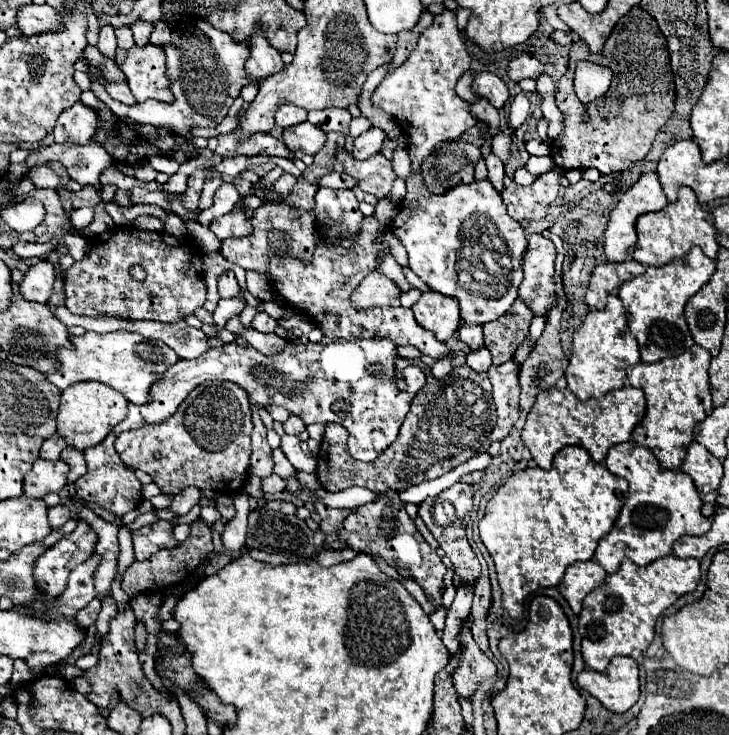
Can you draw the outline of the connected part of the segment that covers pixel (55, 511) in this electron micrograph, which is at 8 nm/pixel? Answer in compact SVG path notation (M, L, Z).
M58 504L58 506L48 510L48 518L50 518L52 530L60 530L70 520L70 516L72 516L72 510L68 506L64 506L64 504Z

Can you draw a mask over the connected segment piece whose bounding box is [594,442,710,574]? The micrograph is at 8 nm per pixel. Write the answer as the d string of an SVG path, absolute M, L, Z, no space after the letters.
M630 442L616 444L608 450L604 464L630 484L628 500L624 502L612 532L600 540L594 554L594 560L608 574L618 570L624 558L630 558L638 566L646 566L656 558L668 556L674 540L680 536L698 536L710 528L710 520L700 514L702 500L692 478L680 470L662 468L648 448Z

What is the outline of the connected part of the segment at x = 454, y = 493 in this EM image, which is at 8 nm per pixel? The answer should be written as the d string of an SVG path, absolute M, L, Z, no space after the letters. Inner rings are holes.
M456 482L454 486L446 488L436 498L426 498L418 508L420 518L426 522L428 530L434 534L434 538L438 540L438 544L444 548L446 556L454 564L454 572L456 572L454 574L454 586L458 582L478 580L478 576L480 576L480 562L478 562L478 558L476 558L474 550L470 548L468 538L466 538L466 524L470 520L470 512L472 512L472 486L462 484L462 482Z

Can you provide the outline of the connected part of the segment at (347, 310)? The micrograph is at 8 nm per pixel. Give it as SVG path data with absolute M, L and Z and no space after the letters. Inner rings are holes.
M366 218L362 224L362 232L356 240L338 240L336 244L328 244L320 240L314 250L314 258L310 264L300 264L296 258L272 258L270 260L270 276L272 288L284 296L294 310L308 314L328 338L334 340L366 340L366 338L388 338L394 344L412 344L422 354L436 356L448 354L450 348L438 342L432 332L418 326L410 308L370 308L358 310L350 304L350 294L362 282L362 272L372 272L376 268L376 260L380 254L388 254L384 244L384 230L372 220Z

